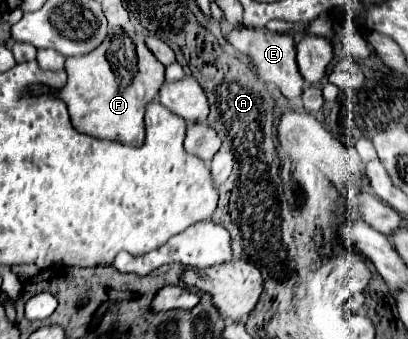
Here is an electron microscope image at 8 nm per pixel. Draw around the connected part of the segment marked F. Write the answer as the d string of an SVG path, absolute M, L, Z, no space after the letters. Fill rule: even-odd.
M110 27L106 41L102 41L92 53L84 57L68 57L68 83L64 89L48 89L34 85L30 93L60 93L68 105L72 123L78 131L112 139L122 145L142 145L144 143L144 109L156 97L162 87L162 63L146 47L140 33L130 29Z

